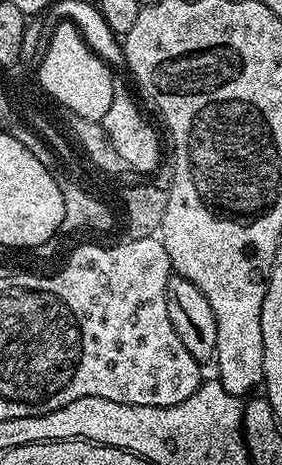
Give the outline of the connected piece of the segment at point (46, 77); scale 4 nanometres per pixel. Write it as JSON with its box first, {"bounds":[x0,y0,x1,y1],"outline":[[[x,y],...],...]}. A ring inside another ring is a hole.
{"bounds":[37,19,116,119],"outline":[[[63,19],[58,24],[47,41],[43,62],[38,62],[37,81],[41,87],[52,89],[55,97],[71,105],[75,113],[84,113],[89,119],[96,115],[103,117],[105,111],[109,111],[109,103],[113,103],[113,83],[116,80],[113,70],[89,48],[73,22]]]}

